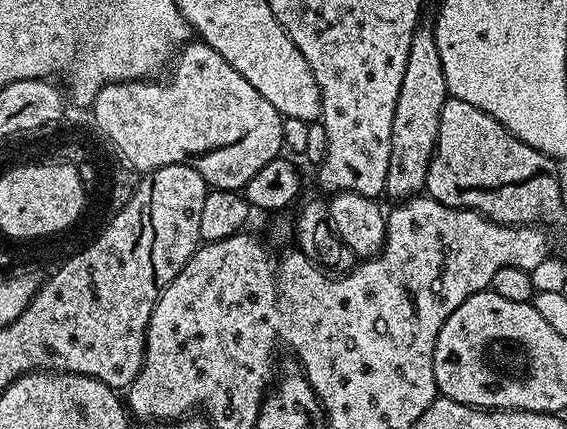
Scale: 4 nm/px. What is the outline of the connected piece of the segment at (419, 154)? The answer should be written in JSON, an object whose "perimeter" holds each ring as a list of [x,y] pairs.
{"perimeter":[[[420,25],[416,27],[409,45],[409,61],[405,61],[401,93],[397,93],[397,113],[393,113],[386,194],[392,195],[395,201],[410,199],[426,188],[429,165],[437,145],[437,129],[441,125],[441,109],[448,97],[434,30],[430,26]]]}

